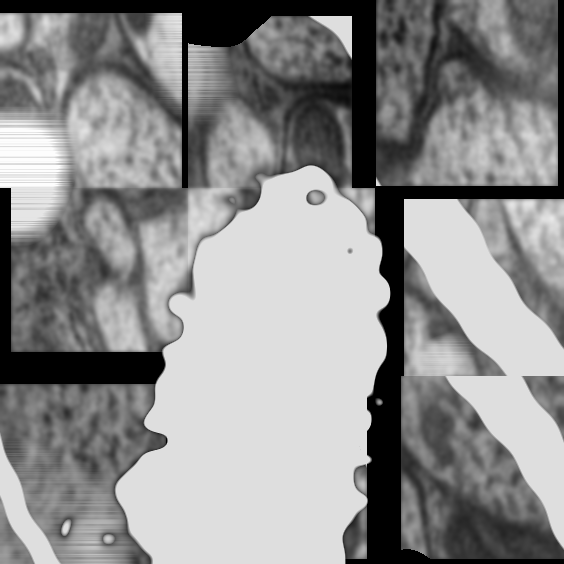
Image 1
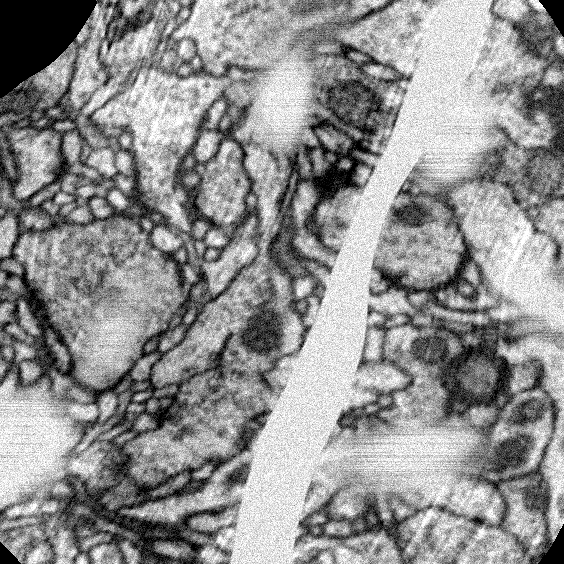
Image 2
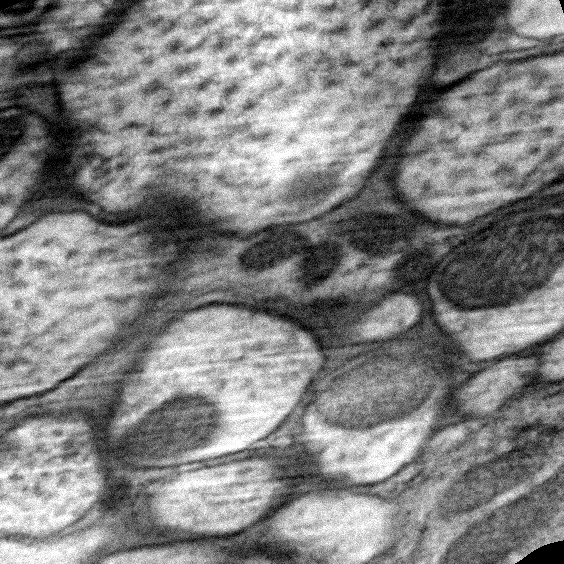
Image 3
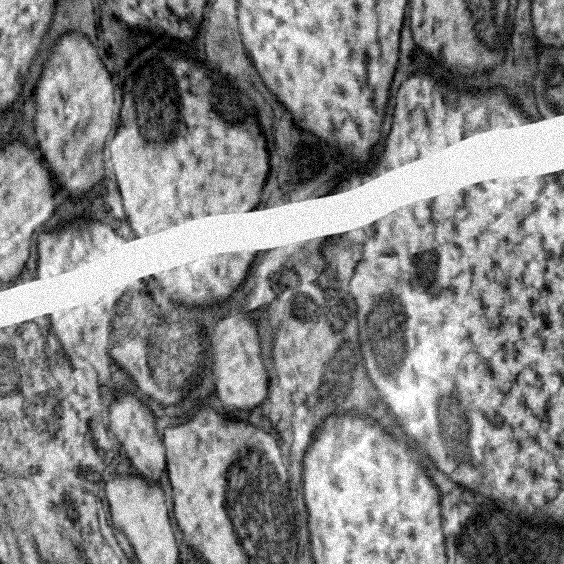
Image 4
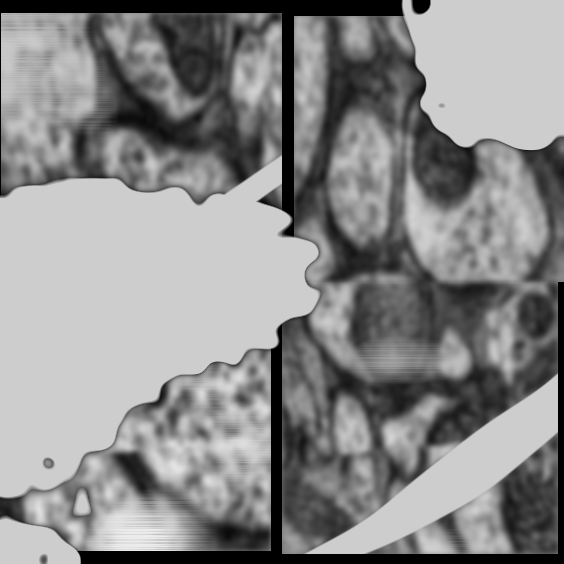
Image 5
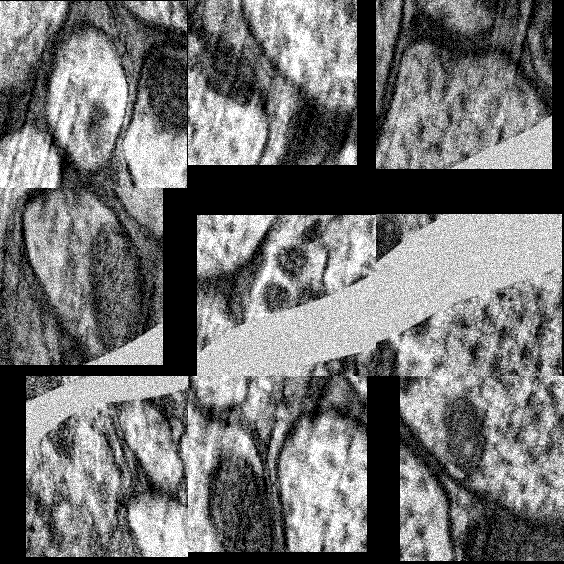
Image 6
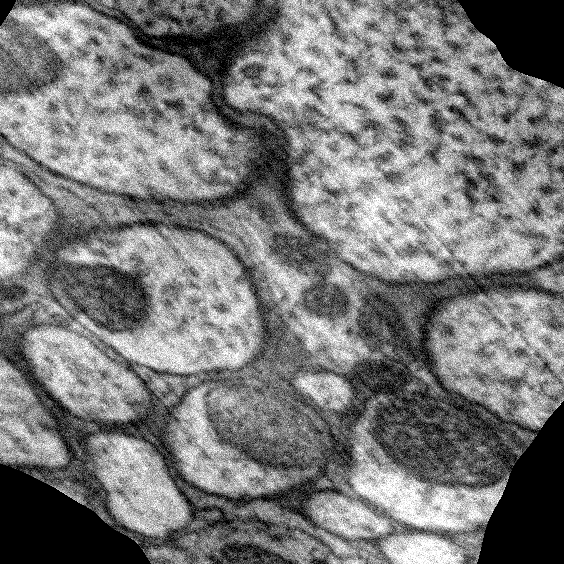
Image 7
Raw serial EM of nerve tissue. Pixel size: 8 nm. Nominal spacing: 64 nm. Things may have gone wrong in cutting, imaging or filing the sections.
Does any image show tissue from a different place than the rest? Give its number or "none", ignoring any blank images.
2

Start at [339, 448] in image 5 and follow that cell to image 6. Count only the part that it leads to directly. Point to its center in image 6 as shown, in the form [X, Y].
[146, 429]

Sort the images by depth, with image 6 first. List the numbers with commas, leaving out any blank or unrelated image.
6, 4, 1, 3, 7, 5

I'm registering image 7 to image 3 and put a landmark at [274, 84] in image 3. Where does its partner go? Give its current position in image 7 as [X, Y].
[429, 149]

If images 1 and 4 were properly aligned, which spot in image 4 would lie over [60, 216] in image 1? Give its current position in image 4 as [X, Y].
[90, 419]

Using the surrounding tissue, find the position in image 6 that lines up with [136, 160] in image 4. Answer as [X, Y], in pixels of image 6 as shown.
[149, 150]

